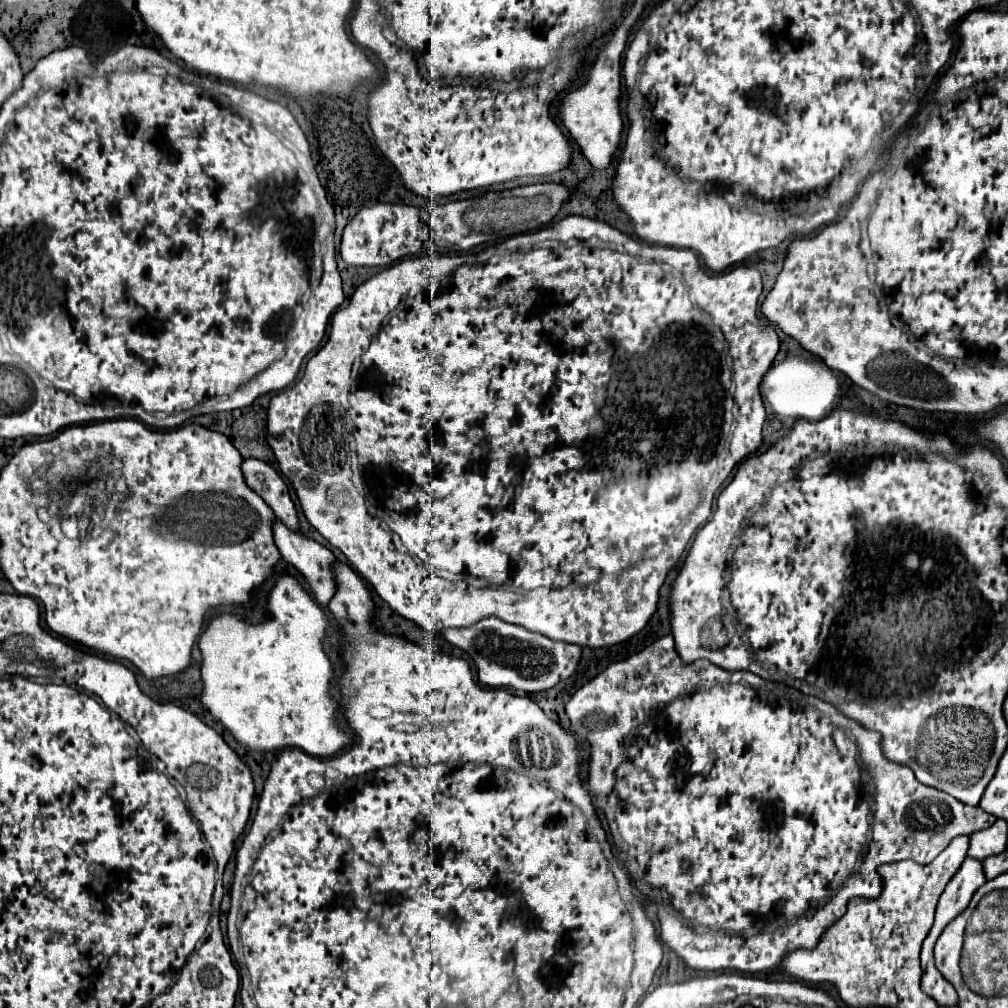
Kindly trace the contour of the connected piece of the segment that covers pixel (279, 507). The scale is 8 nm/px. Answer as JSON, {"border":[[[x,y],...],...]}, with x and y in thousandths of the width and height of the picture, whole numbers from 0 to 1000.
{"border":[[[243,455],[239,465],[245,481],[269,501],[269,505],[273,507],[273,513],[277,513],[277,517],[283,519],[289,527],[297,527],[295,507],[279,471],[269,461],[257,455]]]}

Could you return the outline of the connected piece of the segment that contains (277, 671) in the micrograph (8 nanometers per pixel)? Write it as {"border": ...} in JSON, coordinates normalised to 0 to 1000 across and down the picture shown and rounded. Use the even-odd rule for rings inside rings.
{"border":[[[281,570],[273,578],[267,588],[265,604],[269,608],[269,614],[263,614],[257,620],[243,618],[233,608],[221,608],[209,614],[197,634],[197,644],[201,650],[199,695],[209,705],[209,709],[247,743],[277,745],[283,741],[295,741],[313,751],[331,750],[350,737],[351,729],[336,724],[333,717],[330,717],[332,705],[336,705],[336,697],[330,689],[326,689],[332,670],[318,642],[324,628],[322,606],[305,586],[301,586],[301,582],[289,570]]]}

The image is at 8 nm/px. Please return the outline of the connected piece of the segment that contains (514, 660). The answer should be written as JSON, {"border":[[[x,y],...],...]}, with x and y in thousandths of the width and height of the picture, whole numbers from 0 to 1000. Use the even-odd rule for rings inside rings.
{"border":[[[493,612],[477,614],[467,622],[457,624],[441,624],[439,632],[465,648],[475,666],[475,676],[481,682],[499,682],[521,688],[535,688],[551,682],[555,676],[566,672],[576,656],[574,640],[561,640],[557,636],[549,636],[537,628],[523,626],[515,620],[507,620],[495,616]]]}

